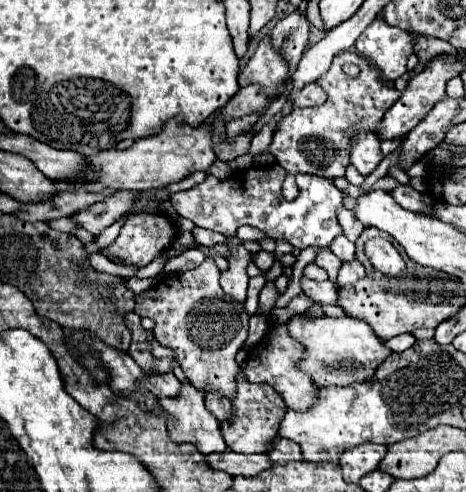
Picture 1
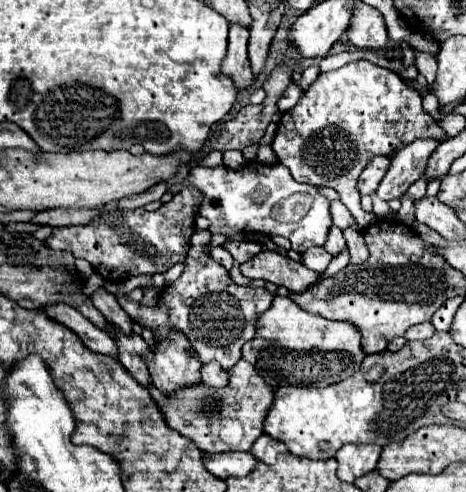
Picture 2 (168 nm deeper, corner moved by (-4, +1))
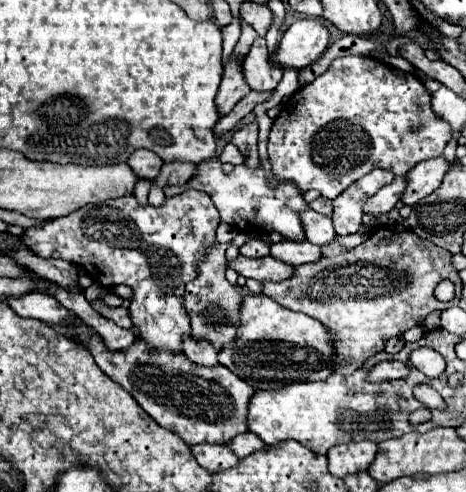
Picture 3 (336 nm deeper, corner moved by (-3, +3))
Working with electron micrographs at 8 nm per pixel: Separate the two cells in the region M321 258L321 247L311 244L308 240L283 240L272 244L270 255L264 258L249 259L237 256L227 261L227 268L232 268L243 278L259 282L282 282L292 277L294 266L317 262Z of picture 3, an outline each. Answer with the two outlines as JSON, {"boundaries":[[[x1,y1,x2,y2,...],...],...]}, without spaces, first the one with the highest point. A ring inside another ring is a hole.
{"boundaries":[[[283,240,272,244,270,255,289,266,299,266,317,262,321,258,321,247,311,244,308,240,289,241]],[[271,255,264,258,249,259,246,256,237,256,227,261,227,268,232,268,243,278,258,280,259,282,282,282,292,277,294,266,279,262]]]}

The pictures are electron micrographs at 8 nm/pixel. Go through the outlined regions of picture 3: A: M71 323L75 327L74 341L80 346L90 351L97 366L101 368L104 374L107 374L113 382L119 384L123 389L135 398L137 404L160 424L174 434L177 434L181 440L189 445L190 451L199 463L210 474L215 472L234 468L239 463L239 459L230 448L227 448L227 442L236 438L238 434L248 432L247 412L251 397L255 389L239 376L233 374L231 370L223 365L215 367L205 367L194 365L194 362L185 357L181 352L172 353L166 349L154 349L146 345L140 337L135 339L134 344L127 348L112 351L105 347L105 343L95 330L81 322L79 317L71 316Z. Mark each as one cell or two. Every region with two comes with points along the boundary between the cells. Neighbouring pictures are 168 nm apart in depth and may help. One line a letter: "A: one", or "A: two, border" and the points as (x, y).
A: two, border (225, 445), (223, 443), (203, 442), (189, 446)

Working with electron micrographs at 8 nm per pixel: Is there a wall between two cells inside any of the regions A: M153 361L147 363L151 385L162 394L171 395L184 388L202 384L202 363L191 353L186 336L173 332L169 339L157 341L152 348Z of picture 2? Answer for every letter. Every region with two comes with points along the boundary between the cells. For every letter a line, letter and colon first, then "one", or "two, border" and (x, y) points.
A: one

